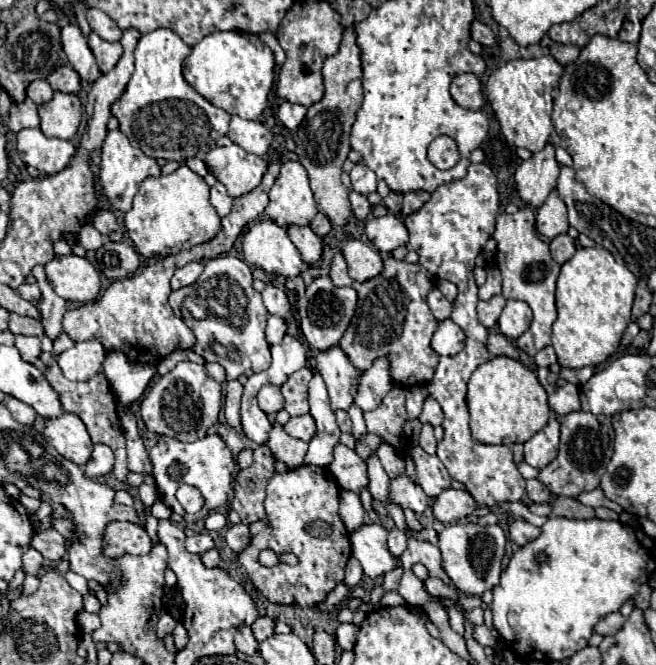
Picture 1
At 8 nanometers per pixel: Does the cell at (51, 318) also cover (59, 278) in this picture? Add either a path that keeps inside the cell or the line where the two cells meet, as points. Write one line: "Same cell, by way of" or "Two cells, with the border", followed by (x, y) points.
Two cells, with the border (43, 266), (46, 277), (56, 295), (71, 304)

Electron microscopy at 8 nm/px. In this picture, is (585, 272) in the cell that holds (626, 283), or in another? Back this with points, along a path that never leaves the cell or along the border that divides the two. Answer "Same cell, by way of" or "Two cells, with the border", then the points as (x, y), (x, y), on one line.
Same cell, by way of (626, 281)

